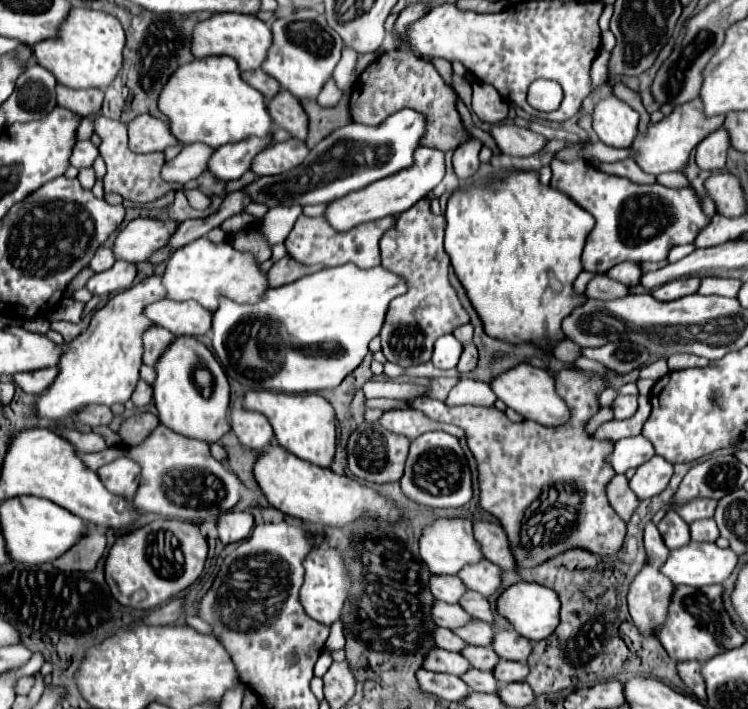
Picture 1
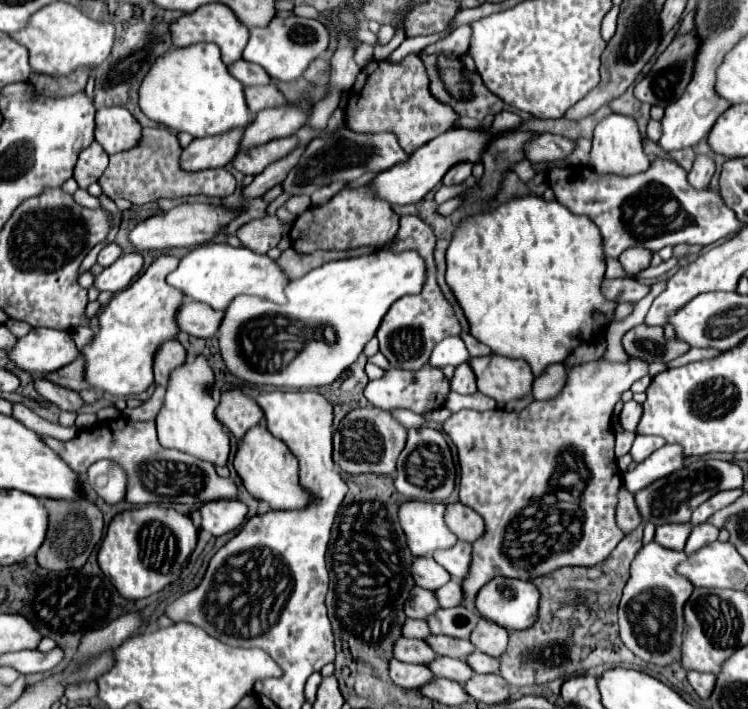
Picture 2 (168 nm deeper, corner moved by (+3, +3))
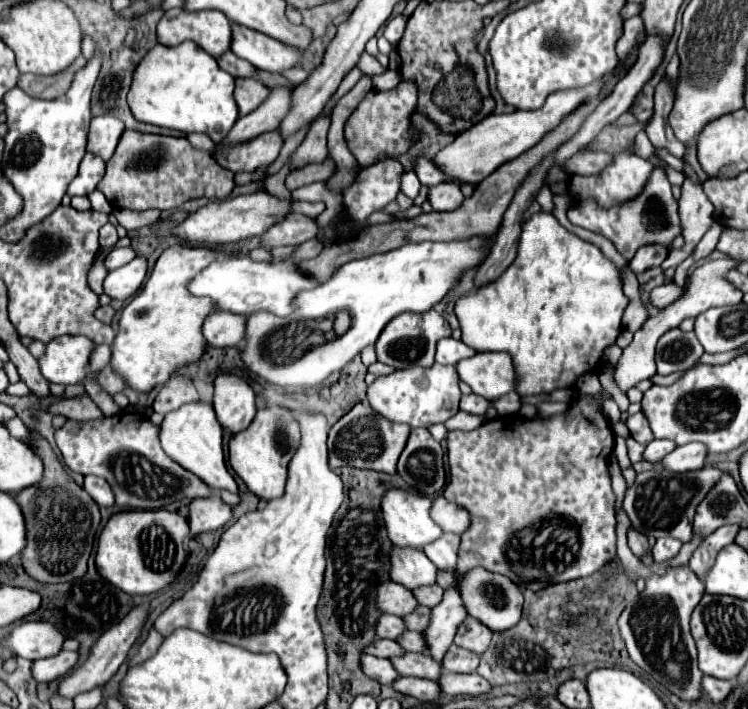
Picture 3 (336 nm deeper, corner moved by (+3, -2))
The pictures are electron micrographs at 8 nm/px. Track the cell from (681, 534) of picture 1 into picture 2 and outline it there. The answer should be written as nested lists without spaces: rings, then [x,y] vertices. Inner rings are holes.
[[[663,524],[655,532],[655,542],[663,548],[681,552],[685,548],[687,536],[691,534],[691,524]]]

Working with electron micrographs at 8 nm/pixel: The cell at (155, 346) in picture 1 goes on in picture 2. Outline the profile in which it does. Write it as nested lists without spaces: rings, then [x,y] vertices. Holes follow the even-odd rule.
[[[171,340],[171,342],[165,342],[157,356],[155,356],[155,364],[153,364],[153,370],[155,370],[155,384],[167,388],[167,380],[171,376],[171,372],[185,362],[185,348],[177,342],[177,340]]]

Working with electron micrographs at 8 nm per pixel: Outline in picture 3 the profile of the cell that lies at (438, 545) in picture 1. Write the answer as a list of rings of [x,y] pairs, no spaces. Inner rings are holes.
[[[389,489],[383,497],[383,517],[387,525],[387,533],[397,547],[413,547],[423,549],[427,543],[437,541],[443,531],[439,525],[431,519],[431,501],[427,497],[421,497],[417,493],[405,491],[405,489]]]

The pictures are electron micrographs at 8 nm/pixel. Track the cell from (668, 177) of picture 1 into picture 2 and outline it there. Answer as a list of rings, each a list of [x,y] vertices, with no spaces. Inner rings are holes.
[[[611,114],[603,118],[593,136],[593,148],[591,148],[591,158],[589,158],[589,168],[597,174],[615,174],[615,176],[631,176],[637,172],[645,172],[649,168],[649,158],[643,152],[641,146],[641,134],[637,130],[637,124],[633,118],[623,116],[623,114]]]

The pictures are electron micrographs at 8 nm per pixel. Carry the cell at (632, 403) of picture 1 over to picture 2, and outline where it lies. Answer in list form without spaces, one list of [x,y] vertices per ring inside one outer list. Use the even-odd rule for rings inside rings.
[[[635,400],[625,402],[623,412],[621,412],[621,416],[619,416],[619,424],[621,424],[627,432],[631,432],[631,434],[637,434],[637,424],[639,424],[641,414],[643,414],[641,408],[643,408],[643,406],[637,404]]]

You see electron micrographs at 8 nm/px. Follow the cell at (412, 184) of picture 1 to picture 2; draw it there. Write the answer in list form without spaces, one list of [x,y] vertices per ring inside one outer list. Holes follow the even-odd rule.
[[[499,112],[493,118],[493,124],[487,132],[479,132],[479,130],[447,130],[441,136],[437,136],[435,140],[423,144],[419,150],[415,150],[411,154],[411,158],[407,162],[401,162],[385,172],[381,172],[373,182],[373,190],[381,200],[387,200],[391,204],[413,204],[423,200],[423,196],[427,192],[431,192],[441,178],[447,174],[447,170],[459,162],[469,162],[469,164],[479,164],[481,162],[481,154],[483,148],[487,148],[487,140],[491,140],[491,132],[511,132],[511,128],[519,128],[521,126],[521,118],[513,112]]]

